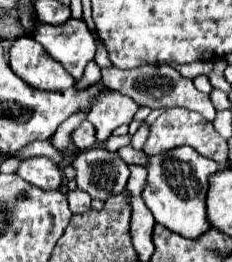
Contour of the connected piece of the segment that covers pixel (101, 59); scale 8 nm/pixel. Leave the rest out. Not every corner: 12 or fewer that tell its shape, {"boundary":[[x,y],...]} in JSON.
{"boundary":[[96,38],[96,64],[100,68],[112,66],[106,54],[106,46]]}

